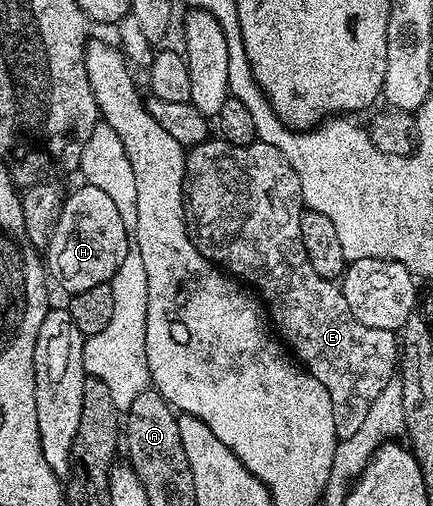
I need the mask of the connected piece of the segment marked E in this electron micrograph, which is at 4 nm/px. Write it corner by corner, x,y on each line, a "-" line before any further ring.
209,138
203,144
196,144
193,148
187,149
186,170
184,171
184,195
186,197
184,201
184,216
188,219
188,231
192,234
192,241
196,243
196,249
203,256
207,256
213,264
223,269
223,271
239,278
245,285
255,289
259,299
266,305
267,315
270,317
275,331
282,337
283,343
290,349
293,357
303,364
310,374
314,374
314,378
318,378
318,382
322,382
322,386
326,386
326,390
330,394
330,402
334,402
334,426
336,427
337,441
350,438
352,434
357,433
362,422
365,421
366,414
369,413
370,404
374,402
374,398
397,375
398,336
396,332
391,332
390,330
374,330
373,328
362,326
358,322
358,318
354,318
354,314
350,314
350,306
346,306
346,298
344,293
340,291
339,283
323,280
321,276
314,274
314,266
310,266
308,255
306,254
306,246
302,242
300,213
304,208
304,199
302,198
302,186
298,182
296,164
291,160
287,160
280,153
279,148
269,144
253,142
246,146
234,146
230,141
223,138

